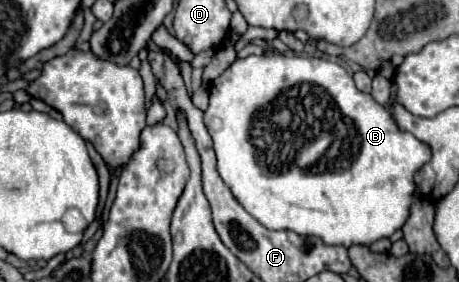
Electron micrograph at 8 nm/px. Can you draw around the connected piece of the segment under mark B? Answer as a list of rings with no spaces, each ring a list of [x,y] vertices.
[[[283,53],[275,55],[249,55],[237,59],[223,75],[211,81],[209,107],[205,111],[205,127],[213,139],[213,149],[217,153],[217,169],[225,185],[231,189],[233,197],[267,229],[285,229],[295,231],[301,237],[319,237],[325,245],[371,245],[377,239],[391,237],[403,223],[409,219],[411,203],[421,197],[419,187],[415,185],[415,173],[431,159],[429,145],[415,139],[409,131],[397,127],[389,107],[379,105],[369,93],[363,93],[355,87],[351,75],[333,61],[319,57],[287,57]]]

